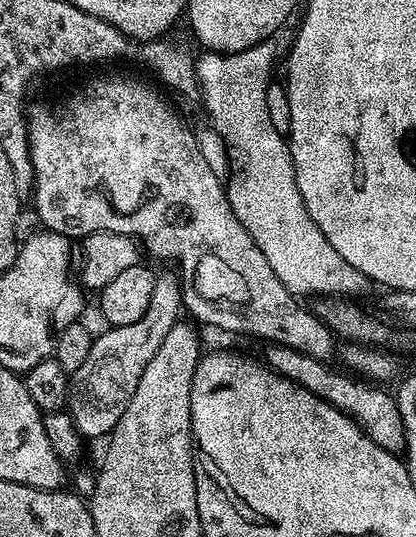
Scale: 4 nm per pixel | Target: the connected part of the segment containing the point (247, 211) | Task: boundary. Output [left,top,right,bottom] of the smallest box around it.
[195,40,372,296]

